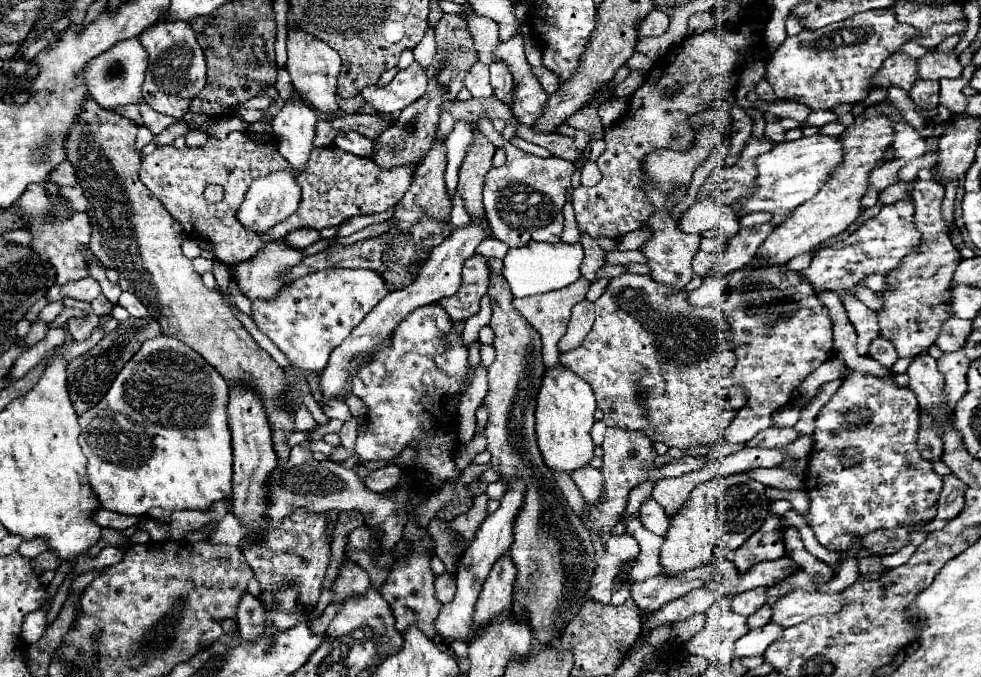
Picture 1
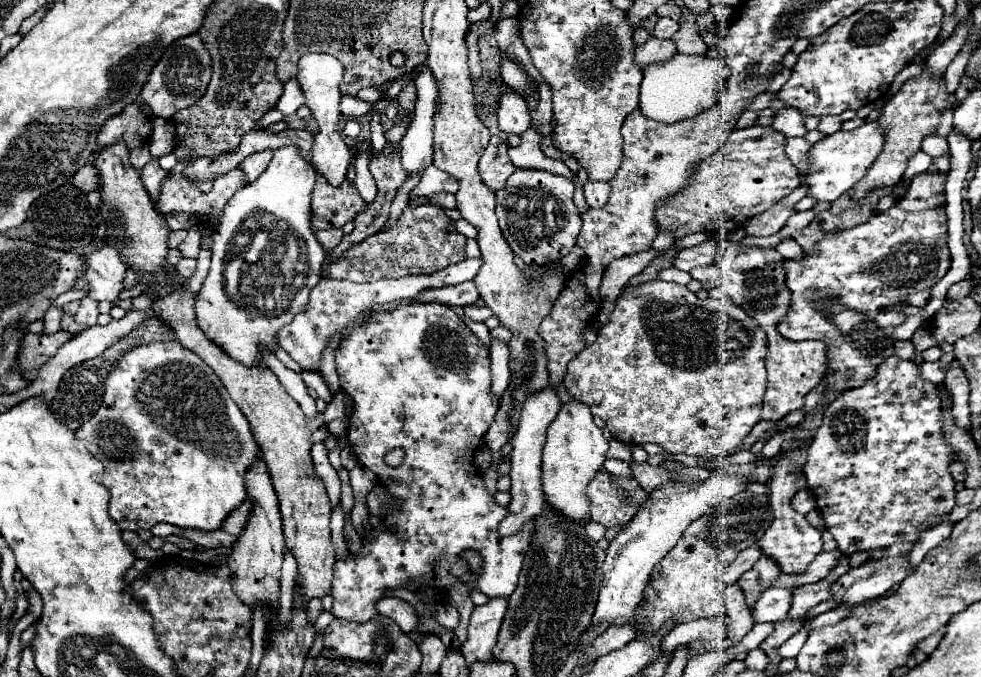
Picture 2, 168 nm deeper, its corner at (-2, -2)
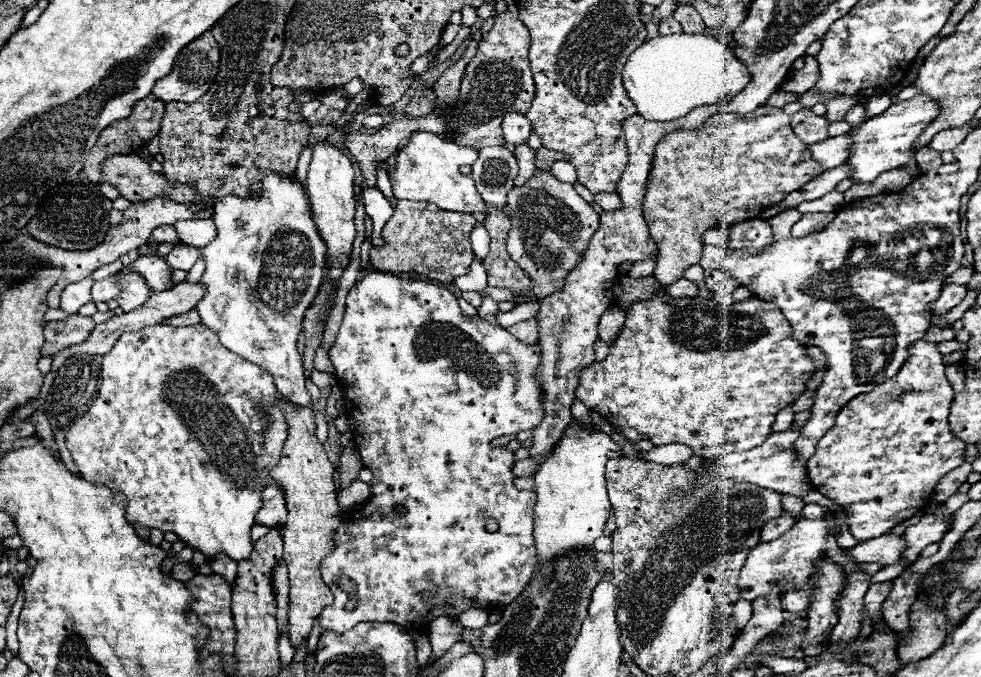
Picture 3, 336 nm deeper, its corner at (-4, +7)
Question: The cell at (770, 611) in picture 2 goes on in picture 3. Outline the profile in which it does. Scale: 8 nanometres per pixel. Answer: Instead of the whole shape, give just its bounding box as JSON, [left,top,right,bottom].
[781,588,811,612]

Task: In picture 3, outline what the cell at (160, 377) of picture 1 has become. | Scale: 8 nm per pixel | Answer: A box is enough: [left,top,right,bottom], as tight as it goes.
[65,324,287,562]

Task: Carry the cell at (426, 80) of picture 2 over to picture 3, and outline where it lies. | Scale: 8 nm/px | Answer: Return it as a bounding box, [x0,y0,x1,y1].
[389,132,485,212]

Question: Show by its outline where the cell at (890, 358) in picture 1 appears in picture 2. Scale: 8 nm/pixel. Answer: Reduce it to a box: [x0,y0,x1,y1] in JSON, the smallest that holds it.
[895,341,915,359]

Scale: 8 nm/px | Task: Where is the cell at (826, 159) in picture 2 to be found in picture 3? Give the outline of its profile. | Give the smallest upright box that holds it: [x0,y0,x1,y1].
[847,94,939,182]

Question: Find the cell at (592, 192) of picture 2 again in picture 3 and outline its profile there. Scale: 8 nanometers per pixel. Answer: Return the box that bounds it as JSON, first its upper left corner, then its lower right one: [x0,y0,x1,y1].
[595,192,621,210]

